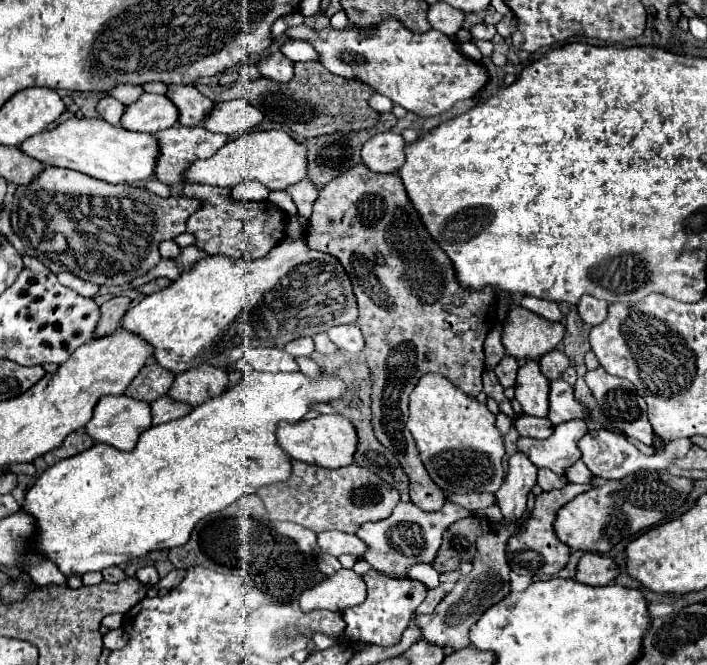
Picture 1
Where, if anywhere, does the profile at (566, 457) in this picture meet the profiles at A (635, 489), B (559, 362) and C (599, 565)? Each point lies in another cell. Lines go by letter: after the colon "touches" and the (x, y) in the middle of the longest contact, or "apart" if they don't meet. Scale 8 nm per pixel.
A: apart
B: apart
C: apart

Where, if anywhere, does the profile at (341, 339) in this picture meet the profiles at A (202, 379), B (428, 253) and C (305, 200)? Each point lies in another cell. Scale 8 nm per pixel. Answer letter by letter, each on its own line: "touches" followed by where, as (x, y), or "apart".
A: apart
B: touches (363, 337)
C: apart

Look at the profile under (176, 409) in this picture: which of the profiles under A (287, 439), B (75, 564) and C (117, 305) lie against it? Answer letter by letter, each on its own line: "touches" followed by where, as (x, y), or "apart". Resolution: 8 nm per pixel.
A: apart
B: touches (175, 419)
C: apart

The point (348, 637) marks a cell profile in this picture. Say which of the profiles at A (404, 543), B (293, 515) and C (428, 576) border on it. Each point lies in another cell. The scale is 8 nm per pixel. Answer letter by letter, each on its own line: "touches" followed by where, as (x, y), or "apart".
A: touches (387, 574)
B: apart
C: touches (420, 581)

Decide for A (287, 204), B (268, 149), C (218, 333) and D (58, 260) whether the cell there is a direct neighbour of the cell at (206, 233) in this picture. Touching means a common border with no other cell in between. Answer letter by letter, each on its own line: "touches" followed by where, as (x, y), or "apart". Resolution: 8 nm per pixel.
A: touches (278, 207)
B: touches (209, 184)
C: touches (243, 257)
D: touches (193, 211)

